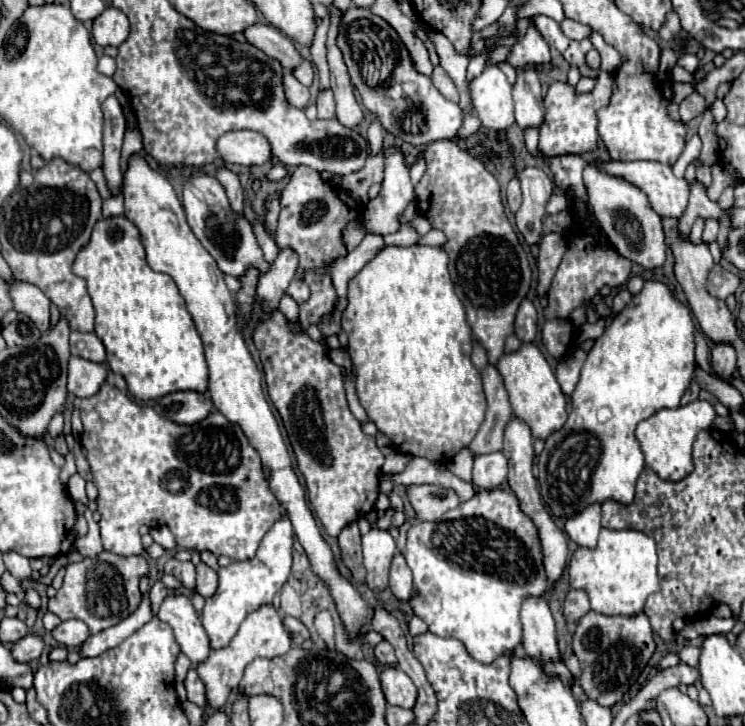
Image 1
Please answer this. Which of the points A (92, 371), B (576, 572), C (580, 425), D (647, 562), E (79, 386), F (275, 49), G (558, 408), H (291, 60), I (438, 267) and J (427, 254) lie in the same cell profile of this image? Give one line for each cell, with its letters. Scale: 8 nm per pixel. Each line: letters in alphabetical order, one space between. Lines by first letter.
A E
B D
C
F H
G
I J

